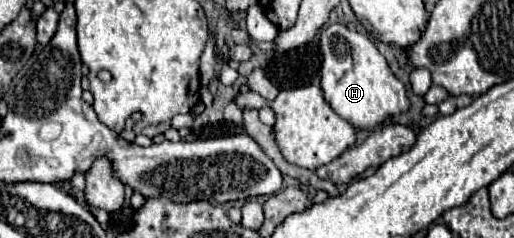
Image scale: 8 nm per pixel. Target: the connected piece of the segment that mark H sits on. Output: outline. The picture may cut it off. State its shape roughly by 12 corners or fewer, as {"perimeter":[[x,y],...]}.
{"perimeter":[[321,30],[323,98],[353,128],[409,110],[367,36]]}

